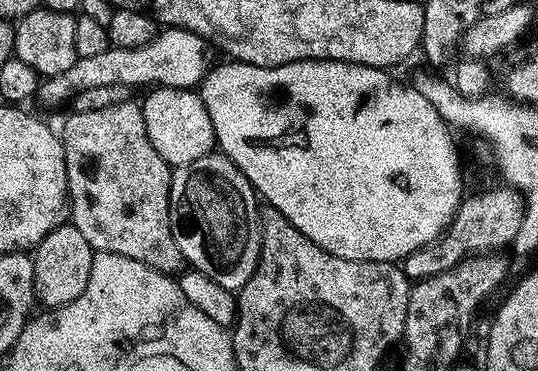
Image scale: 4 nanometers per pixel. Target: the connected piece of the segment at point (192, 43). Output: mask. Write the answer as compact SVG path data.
M164 27L145 46L140 48L112 48L108 46L105 54L97 54L93 58L79 58L65 74L44 79L39 85L37 101L43 108L55 108L58 104L74 101L79 93L93 86L109 86L110 84L161 85L165 88L194 89L205 75L203 68L203 48L205 42L197 34L184 28Z

